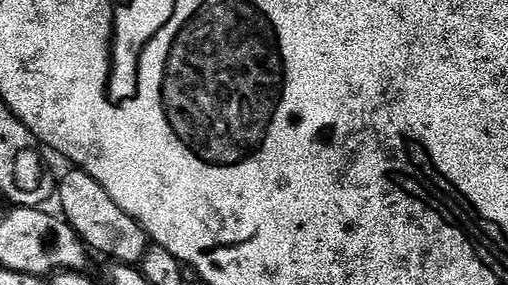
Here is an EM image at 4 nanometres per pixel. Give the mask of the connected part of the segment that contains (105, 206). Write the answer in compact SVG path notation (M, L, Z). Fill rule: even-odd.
M73 168L72 173L68 173L58 181L58 201L60 197L60 209L64 220L73 227L89 250L105 253L112 261L123 261L125 265L136 265L148 249L150 238L144 232L134 218L126 215L110 195L90 175L86 175L81 169Z

